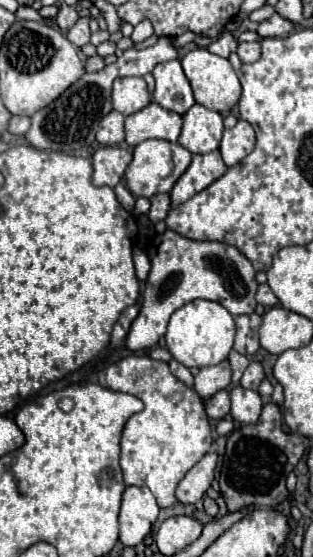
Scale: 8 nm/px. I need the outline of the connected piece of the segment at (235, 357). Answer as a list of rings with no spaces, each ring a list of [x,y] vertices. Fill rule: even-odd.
[[[230,351],[228,355],[228,361],[230,361],[231,371],[232,371],[232,383],[238,385],[244,369],[250,365],[250,359],[238,351]]]

